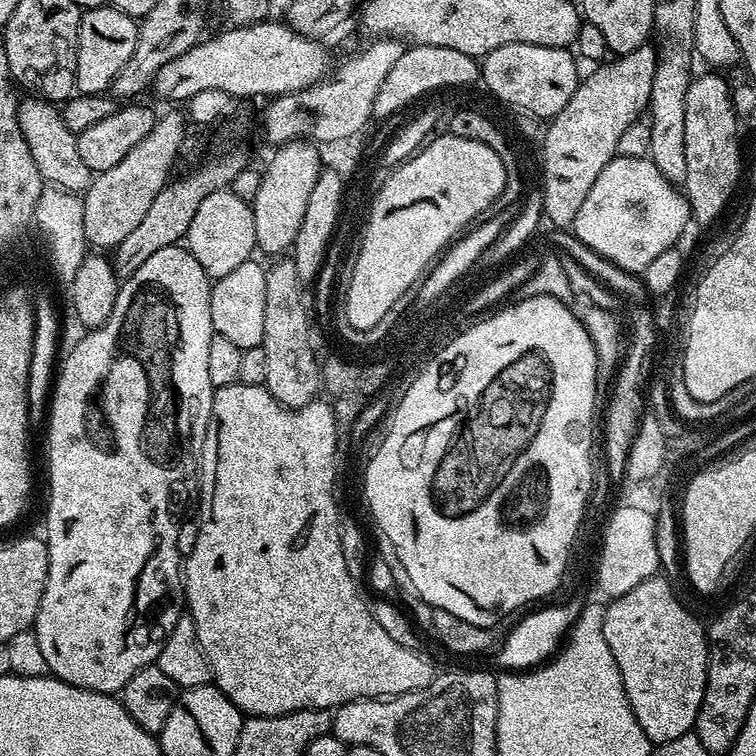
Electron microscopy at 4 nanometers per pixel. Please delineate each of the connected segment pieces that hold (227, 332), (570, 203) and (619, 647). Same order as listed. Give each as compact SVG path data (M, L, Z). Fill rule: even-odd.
M253 258L242 262L242 266L215 280L210 294L210 322L213 333L234 342L234 346L242 349L259 348L264 343L266 268L258 260Z
M647 43L638 46L638 50L630 50L630 54L616 56L613 64L604 62L593 67L596 69L577 83L570 102L547 121L545 138L538 151L540 168L544 171L543 219L552 223L553 229L571 229L582 201L590 194L590 186L594 186L594 178L618 155L616 147L628 127L645 115L657 59L657 49Z
M657 574L634 586L634 590L609 599L602 622L602 634L606 634L610 654L614 654L614 662L618 662L622 686L634 710L634 718L638 718L638 726L642 726L653 745L671 742L695 729L708 677L709 643L705 625L696 621L695 614L676 597L675 590L667 583L669 581L663 575Z

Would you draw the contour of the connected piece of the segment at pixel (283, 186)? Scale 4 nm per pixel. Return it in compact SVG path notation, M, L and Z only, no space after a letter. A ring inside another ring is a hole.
M291 140L289 144L279 145L273 152L276 153L268 164L268 172L266 168L262 175L262 186L258 186L258 194L250 202L254 214L256 246L261 253L264 251L266 255L272 256L268 258L287 253L298 238L298 229L302 227L306 205L314 191L314 182L318 182L322 171L321 149L310 140Z

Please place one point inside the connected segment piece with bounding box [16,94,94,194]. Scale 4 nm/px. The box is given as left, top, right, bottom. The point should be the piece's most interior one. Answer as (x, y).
(53, 146)

